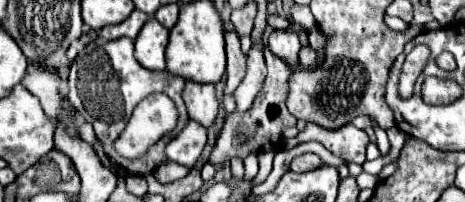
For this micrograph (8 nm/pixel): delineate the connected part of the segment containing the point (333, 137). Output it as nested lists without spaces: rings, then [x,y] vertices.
[[[307,123],[305,131],[301,131],[293,139],[283,141],[283,149],[289,151],[299,143],[307,141],[319,141],[323,143],[333,155],[343,157],[349,163],[365,163],[365,149],[371,143],[369,135],[363,129],[357,129],[353,125],[343,125],[339,129],[321,129],[315,123]]]

